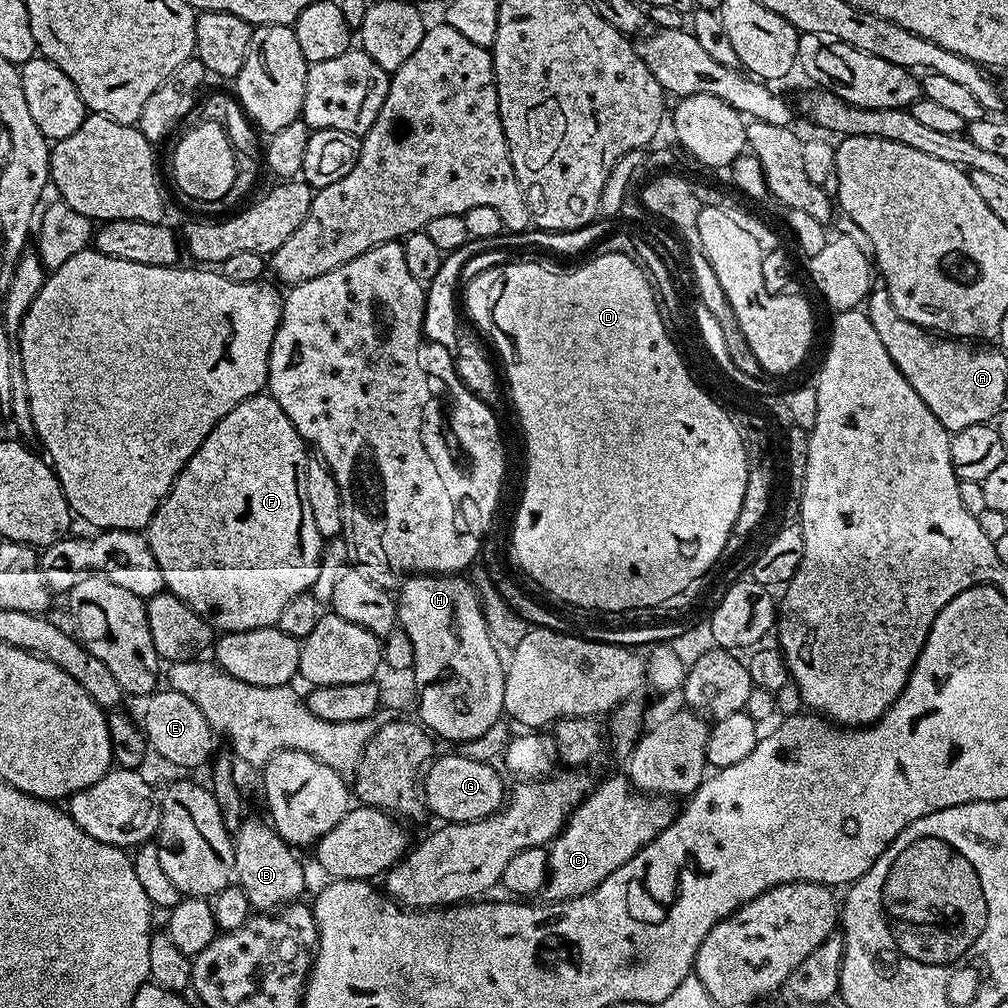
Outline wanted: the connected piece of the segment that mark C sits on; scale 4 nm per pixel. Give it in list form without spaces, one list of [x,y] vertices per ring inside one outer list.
[[[608,776],[593,792],[591,789],[552,841],[548,848],[548,882],[542,889],[545,901],[578,898],[594,890],[676,819],[678,808],[669,797],[633,794],[629,781],[620,776]]]

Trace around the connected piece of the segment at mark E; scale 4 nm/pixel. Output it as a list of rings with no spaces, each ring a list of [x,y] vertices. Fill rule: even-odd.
[[[157,690],[147,697],[144,708],[142,727],[144,735],[148,737],[148,746],[168,764],[176,768],[196,768],[199,764],[207,765],[213,759],[212,738],[214,731],[210,722],[203,717],[194,702],[171,690]]]

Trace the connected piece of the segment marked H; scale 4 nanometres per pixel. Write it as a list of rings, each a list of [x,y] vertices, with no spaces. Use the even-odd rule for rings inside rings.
[[[413,574],[403,581],[404,589],[396,600],[396,614],[399,627],[403,628],[406,634],[410,634],[410,642],[414,642],[414,662],[412,663],[413,674],[416,676],[416,690],[418,693],[418,709],[420,708],[419,723],[423,724],[433,737],[444,740],[476,740],[484,736],[496,723],[500,716],[505,715],[504,711],[504,673],[506,671],[505,661],[500,661],[498,645],[492,639],[491,632],[487,628],[486,618],[480,605],[480,595],[473,587],[472,582],[460,574],[450,576],[430,576],[427,574]]]

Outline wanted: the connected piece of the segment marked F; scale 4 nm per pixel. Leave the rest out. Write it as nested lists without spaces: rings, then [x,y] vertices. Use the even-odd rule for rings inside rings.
[[[251,396],[210,430],[148,523],[148,545],[162,570],[167,591],[189,604],[213,629],[225,633],[273,627],[290,598],[309,591],[318,578],[325,541],[318,534],[306,498],[307,451],[294,422],[286,418],[286,410],[272,396]]]

